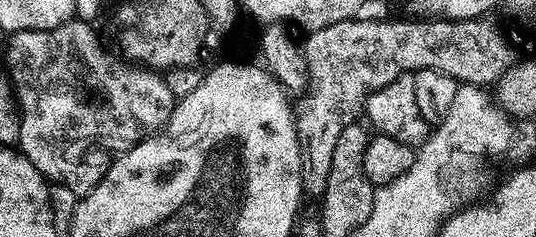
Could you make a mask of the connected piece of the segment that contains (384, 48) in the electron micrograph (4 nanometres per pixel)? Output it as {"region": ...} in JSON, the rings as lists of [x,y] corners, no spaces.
{"region":[[[489,16],[475,17],[472,21],[443,21],[441,19],[414,19],[418,21],[360,21],[351,19],[311,32],[304,41],[307,82],[302,97],[296,101],[294,126],[298,128],[298,141],[302,145],[305,168],[302,170],[302,192],[321,198],[328,183],[328,171],[332,167],[332,150],[336,139],[344,127],[355,124],[363,116],[367,97],[382,88],[388,87],[396,78],[406,74],[415,74],[418,69],[435,69],[446,73],[463,85],[490,87],[510,66],[506,57],[486,55],[486,45],[490,49],[505,51],[498,45],[498,37],[490,33],[486,25]]]}

